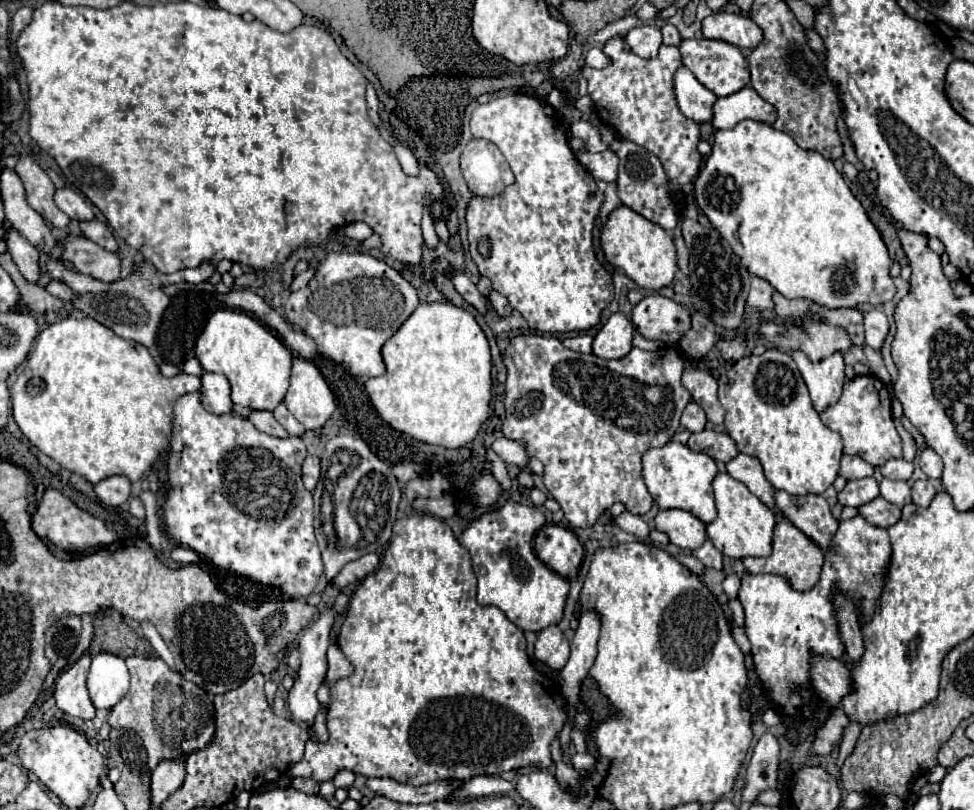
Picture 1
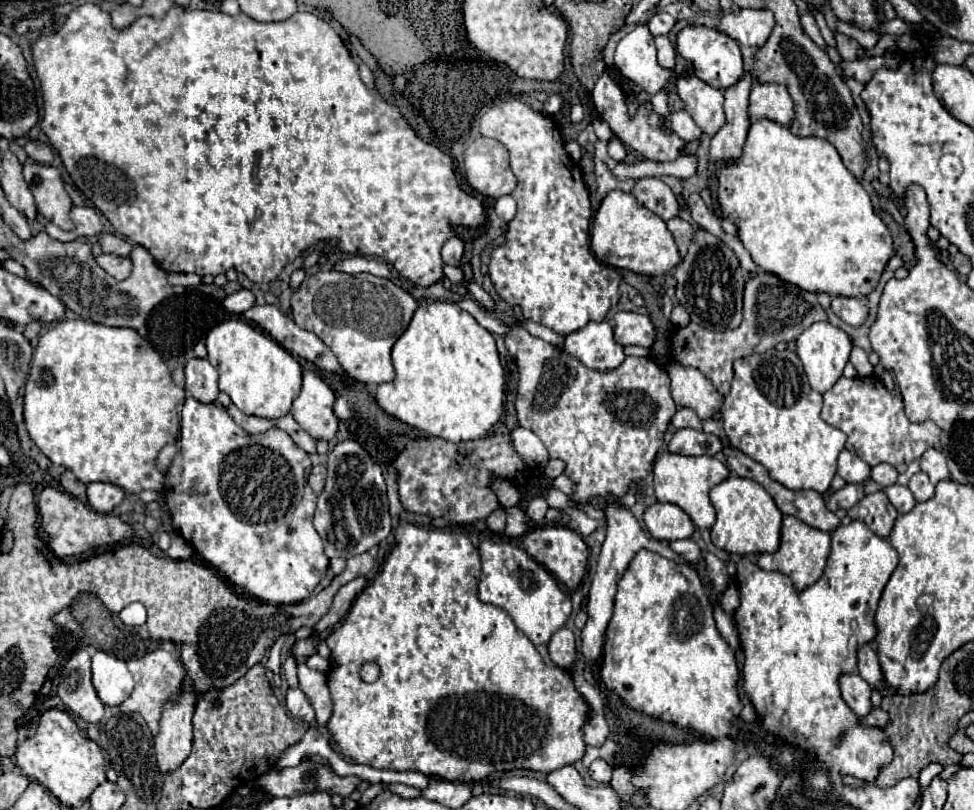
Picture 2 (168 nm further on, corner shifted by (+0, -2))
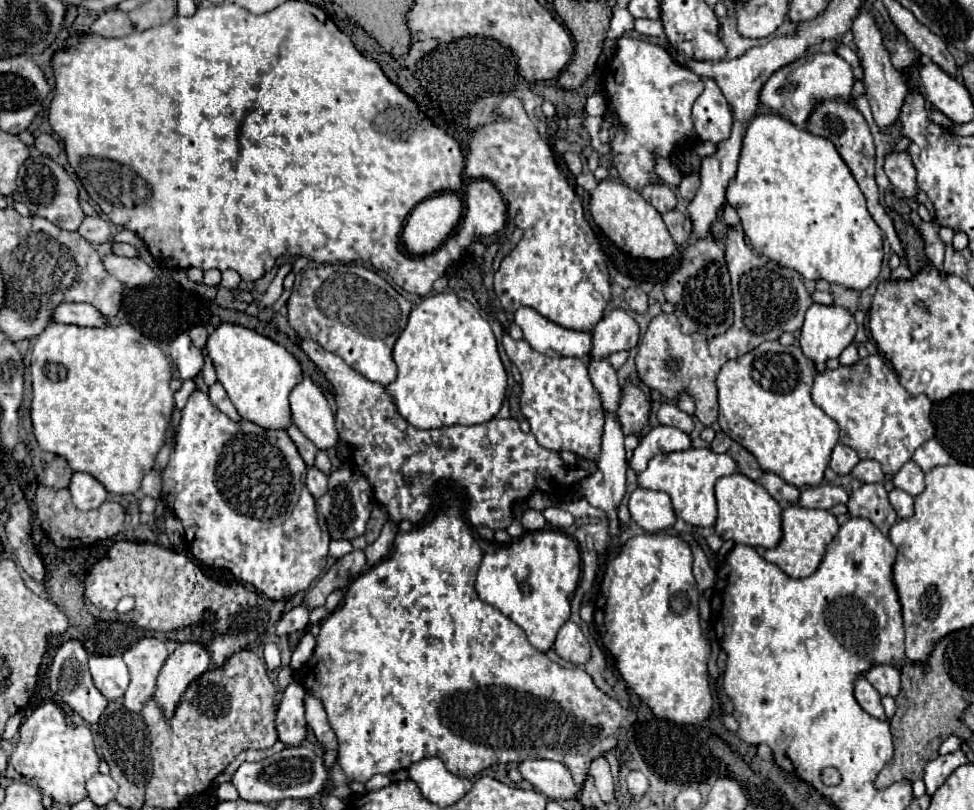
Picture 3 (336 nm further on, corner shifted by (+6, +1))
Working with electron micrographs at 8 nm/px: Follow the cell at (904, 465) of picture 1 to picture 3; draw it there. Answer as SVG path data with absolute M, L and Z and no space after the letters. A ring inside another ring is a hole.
M861 460L851 470L851 476L855 476L859 482L883 482L885 480L885 474L877 460Z

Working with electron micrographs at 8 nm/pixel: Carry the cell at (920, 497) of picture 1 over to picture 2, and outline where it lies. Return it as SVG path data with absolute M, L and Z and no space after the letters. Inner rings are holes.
M923 471L911 477L909 489L911 489L915 501L927 501L927 499L931 499L933 493L935 493L935 485L929 481L929 477L927 477Z

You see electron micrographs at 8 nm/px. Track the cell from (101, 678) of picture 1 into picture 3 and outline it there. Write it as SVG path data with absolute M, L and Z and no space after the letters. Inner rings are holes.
M91 656L89 672L99 692L109 700L121 698L129 686L129 672L121 656Z

